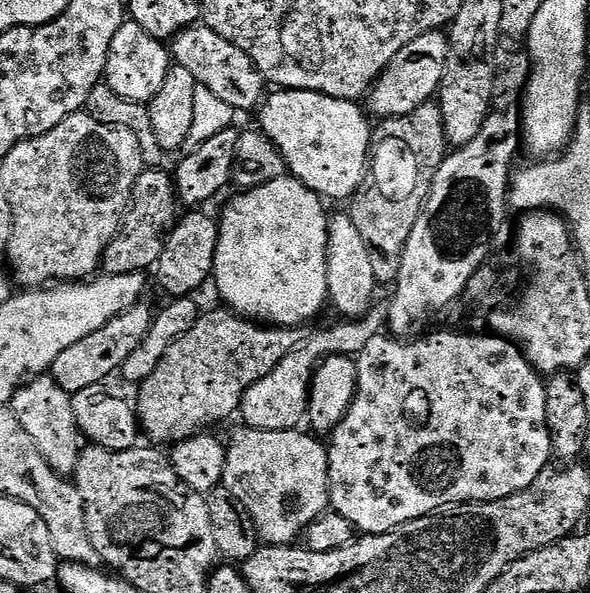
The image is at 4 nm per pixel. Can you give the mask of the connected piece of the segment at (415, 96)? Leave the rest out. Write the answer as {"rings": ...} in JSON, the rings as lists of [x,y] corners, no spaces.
{"rings":[[[432,30],[423,36],[415,36],[411,44],[399,48],[399,52],[395,52],[395,58],[377,77],[373,89],[367,95],[368,113],[377,120],[403,117],[430,101],[441,86],[443,68],[447,64],[448,47],[448,37],[441,30]]]}

